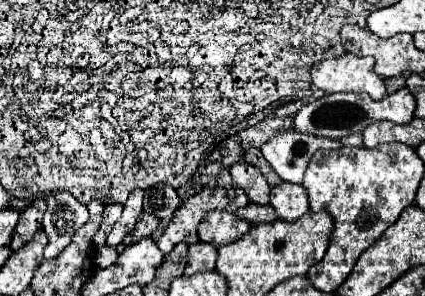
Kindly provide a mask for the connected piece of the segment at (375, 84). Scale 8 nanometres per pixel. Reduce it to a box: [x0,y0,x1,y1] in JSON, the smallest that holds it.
[312,52,386,100]

